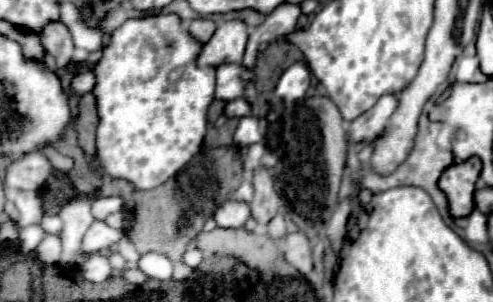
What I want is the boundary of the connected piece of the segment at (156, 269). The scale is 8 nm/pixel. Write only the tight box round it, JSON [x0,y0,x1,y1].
[138,254,172,280]

